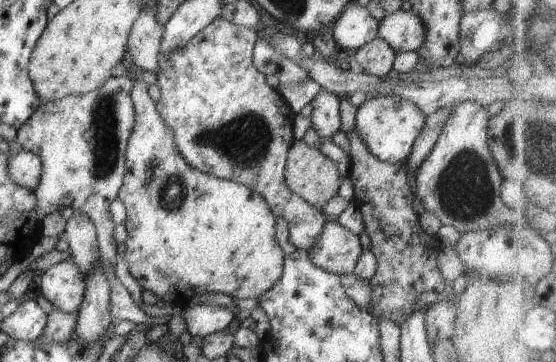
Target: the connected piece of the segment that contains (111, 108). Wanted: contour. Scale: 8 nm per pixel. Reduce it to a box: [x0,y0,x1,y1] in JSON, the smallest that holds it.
[17,76,135,267]

